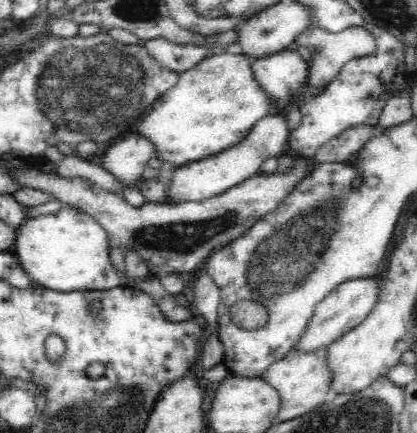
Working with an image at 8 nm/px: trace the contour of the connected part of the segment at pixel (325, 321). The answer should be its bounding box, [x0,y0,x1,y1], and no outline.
[294,276,380,352]

